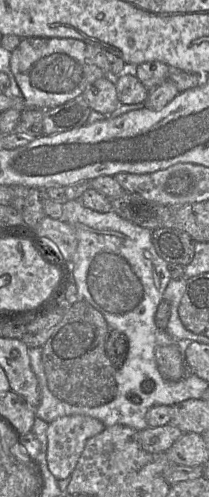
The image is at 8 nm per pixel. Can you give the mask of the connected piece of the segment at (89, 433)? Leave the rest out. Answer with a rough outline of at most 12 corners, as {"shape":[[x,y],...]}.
{"shape":[[63,416],[47,429],[47,464],[73,473],[87,441],[105,425]]}

